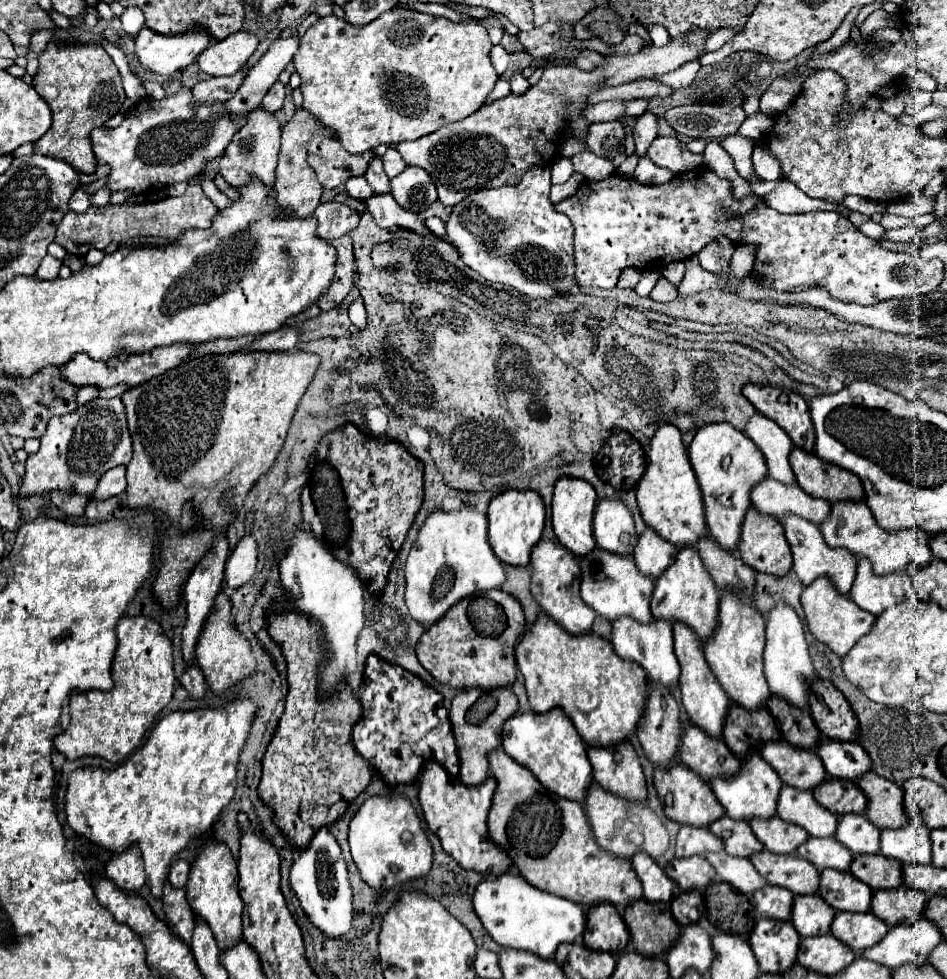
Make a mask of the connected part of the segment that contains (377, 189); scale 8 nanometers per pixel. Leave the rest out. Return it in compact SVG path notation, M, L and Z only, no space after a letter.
M380 158L372 160L368 172L364 174L364 178L368 180L368 184L372 186L374 194L390 194L390 178L386 176L384 168L382 168L382 162Z

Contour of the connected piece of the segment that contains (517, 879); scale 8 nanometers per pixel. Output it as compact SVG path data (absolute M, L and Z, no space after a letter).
M504 872L482 880L472 896L474 912L486 932L504 948L528 950L540 958L550 958L562 942L574 942L586 928L584 908L572 900L530 886L520 874Z

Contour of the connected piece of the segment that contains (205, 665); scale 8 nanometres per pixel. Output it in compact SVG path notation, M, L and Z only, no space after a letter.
M220 592L220 596L216 598L216 608L214 608L212 616L208 618L208 622L202 630L202 636L198 640L198 646L196 646L196 662L204 674L210 690L218 696L226 694L228 688L232 688L238 682L248 680L256 674L256 660L252 656L250 644L232 624L230 610L232 610L230 598L224 592Z

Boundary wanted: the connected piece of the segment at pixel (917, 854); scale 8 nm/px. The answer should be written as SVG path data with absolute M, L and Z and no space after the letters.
M908 822L902 828L884 828L880 830L880 854L896 858L902 864L930 864L930 830L924 822Z

